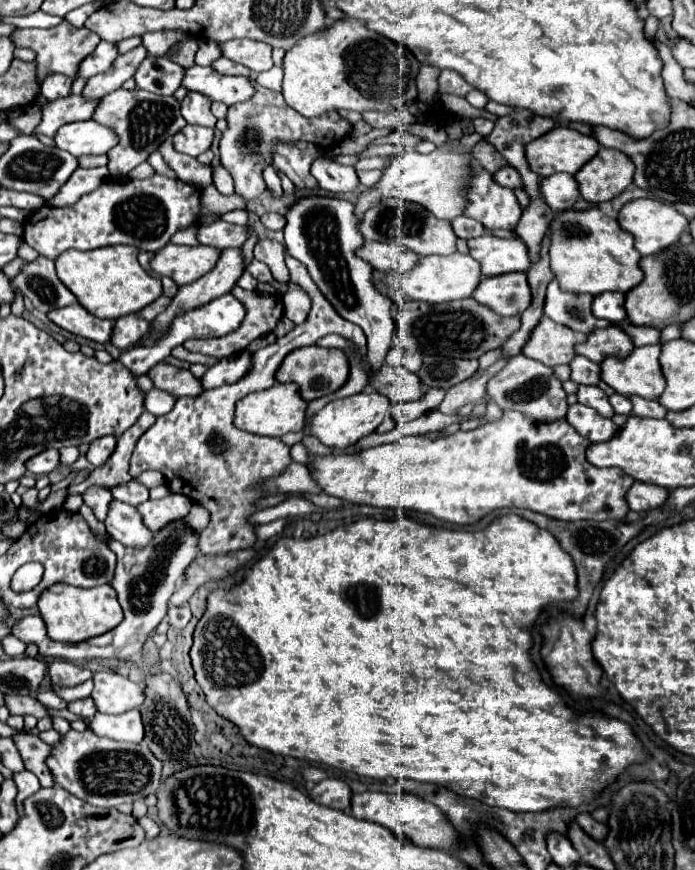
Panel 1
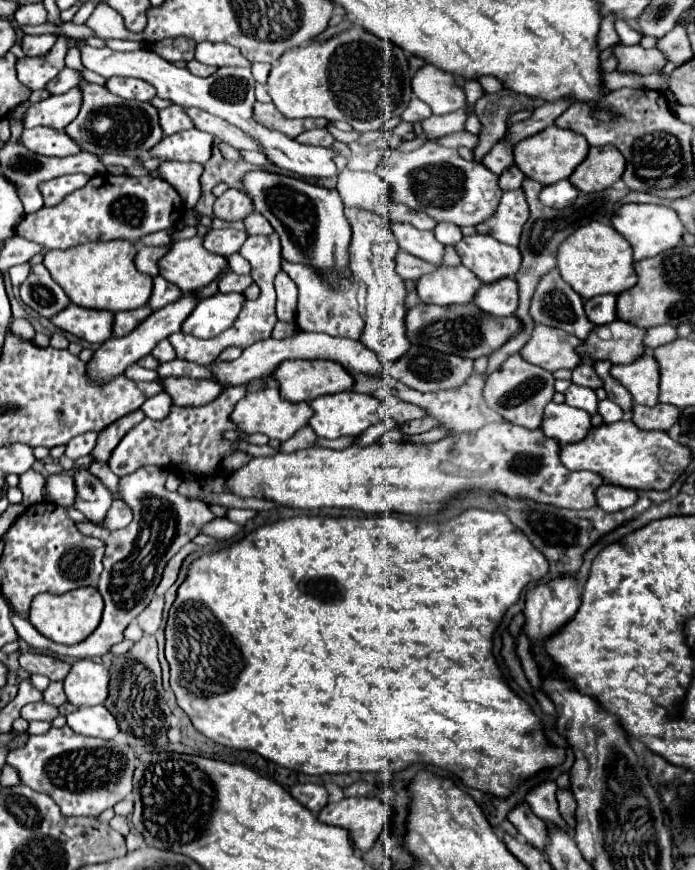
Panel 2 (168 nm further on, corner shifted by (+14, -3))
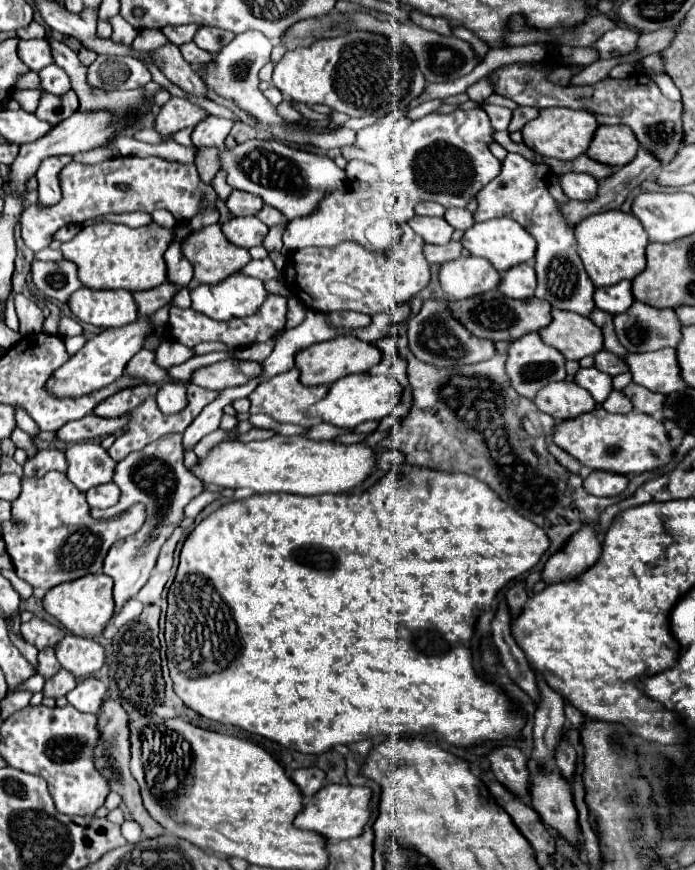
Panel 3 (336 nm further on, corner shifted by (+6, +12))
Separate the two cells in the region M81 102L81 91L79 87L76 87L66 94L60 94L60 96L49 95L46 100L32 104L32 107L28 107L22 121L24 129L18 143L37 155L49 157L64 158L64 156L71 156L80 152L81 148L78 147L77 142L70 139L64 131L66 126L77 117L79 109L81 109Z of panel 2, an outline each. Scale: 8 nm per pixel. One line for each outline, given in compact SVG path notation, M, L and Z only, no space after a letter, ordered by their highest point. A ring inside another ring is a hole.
M79 87L60 94L60 96L48 96L46 100L32 104L24 116L24 127L36 128L45 126L58 131L65 131L66 126L77 117L81 109L81 91Z
M45 126L28 129L24 127L18 143L37 155L49 157L64 158L81 150L77 142L70 139L66 132Z

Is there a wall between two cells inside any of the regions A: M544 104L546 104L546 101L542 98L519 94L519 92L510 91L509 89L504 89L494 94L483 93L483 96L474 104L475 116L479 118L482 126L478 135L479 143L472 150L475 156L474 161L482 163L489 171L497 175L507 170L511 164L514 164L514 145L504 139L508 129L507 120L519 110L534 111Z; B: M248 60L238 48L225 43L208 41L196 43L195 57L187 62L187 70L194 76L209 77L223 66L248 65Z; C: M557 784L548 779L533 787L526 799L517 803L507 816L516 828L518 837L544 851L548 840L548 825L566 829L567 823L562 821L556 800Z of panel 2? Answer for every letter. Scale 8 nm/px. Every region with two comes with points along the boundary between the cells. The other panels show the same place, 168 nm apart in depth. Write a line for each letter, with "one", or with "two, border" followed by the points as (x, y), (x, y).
A: two, border (503, 138), (500, 138), (481, 157), (481, 162)
B: two, border (193, 59), (206, 64), (218, 68)
C: two, border (526, 799), (525, 801), (530, 806), (530, 809), (548, 824)

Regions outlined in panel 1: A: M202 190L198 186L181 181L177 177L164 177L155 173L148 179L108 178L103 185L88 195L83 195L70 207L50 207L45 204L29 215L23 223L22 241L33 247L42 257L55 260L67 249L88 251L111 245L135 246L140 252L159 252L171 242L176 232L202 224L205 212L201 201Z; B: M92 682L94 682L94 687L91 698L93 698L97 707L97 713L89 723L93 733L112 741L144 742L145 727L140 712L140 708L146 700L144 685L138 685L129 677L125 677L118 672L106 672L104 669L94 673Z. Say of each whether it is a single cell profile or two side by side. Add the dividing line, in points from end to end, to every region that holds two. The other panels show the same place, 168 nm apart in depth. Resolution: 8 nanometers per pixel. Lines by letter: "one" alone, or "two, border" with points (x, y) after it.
A: one
B: two, border (139, 710), (132, 709), (117, 715), (97, 712)

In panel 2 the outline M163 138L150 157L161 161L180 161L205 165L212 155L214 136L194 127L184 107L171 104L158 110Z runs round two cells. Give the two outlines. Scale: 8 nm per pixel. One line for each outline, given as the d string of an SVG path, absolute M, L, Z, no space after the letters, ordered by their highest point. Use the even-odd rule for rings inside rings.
M171 104L168 108L158 110L158 115L163 137L194 128L192 120L189 119L182 106Z
M197 128L176 132L163 137L161 142L148 152L150 157L161 161L180 161L205 165L212 155L214 136Z

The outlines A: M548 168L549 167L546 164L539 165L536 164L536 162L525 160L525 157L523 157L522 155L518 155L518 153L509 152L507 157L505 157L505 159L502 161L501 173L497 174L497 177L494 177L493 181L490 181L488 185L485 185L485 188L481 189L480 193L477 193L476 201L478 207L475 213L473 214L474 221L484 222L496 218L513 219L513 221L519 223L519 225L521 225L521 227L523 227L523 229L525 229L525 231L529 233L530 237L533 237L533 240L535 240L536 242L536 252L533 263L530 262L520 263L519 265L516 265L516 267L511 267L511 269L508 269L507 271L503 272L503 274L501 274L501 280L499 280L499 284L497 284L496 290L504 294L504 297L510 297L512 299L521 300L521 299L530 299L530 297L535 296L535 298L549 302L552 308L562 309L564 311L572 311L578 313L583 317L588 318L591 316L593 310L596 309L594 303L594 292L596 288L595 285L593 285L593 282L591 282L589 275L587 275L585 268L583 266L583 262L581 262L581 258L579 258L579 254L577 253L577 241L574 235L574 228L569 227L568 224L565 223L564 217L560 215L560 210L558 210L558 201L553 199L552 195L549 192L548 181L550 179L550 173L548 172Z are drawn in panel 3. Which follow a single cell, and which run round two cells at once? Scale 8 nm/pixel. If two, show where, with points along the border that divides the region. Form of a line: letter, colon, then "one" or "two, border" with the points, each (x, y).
A: two, border (533, 263), (536, 281), (534, 295)

